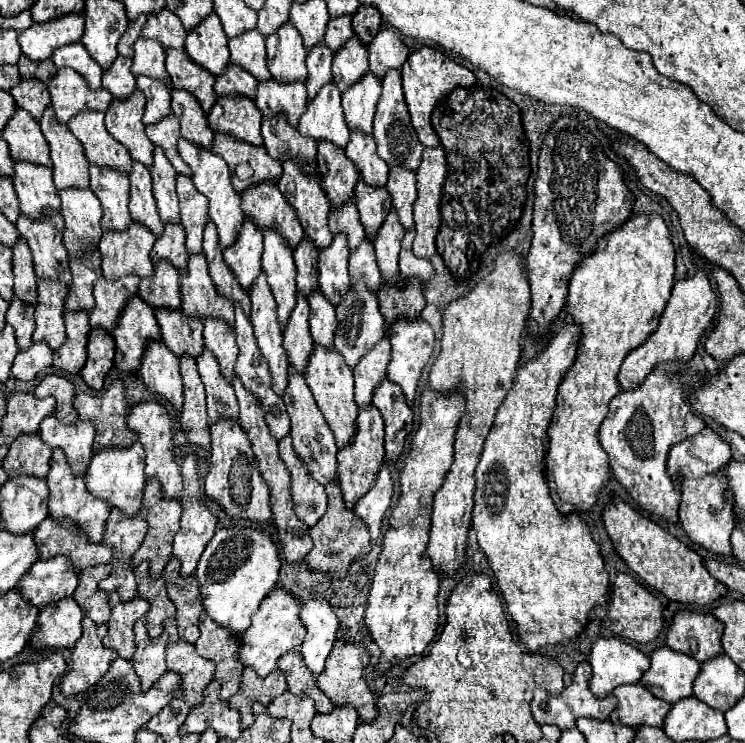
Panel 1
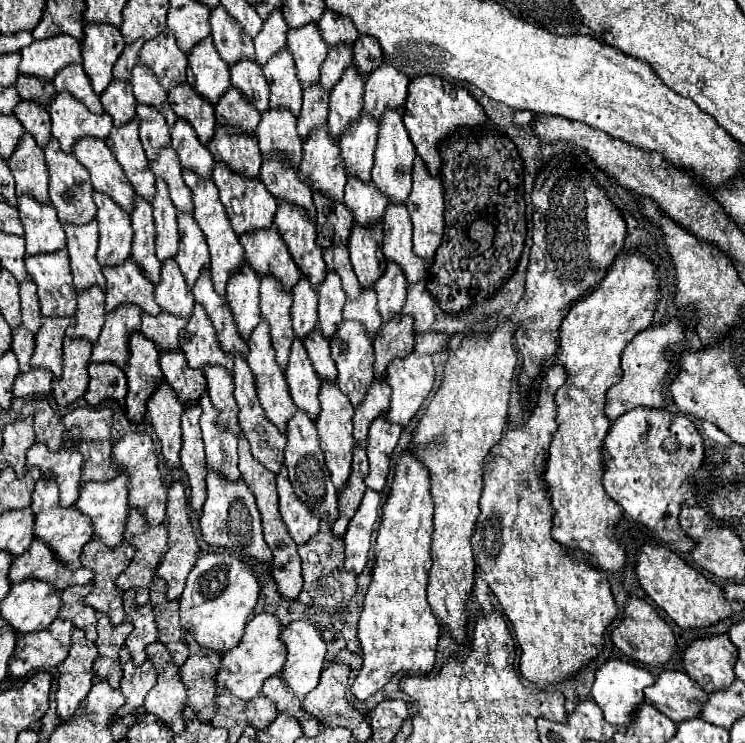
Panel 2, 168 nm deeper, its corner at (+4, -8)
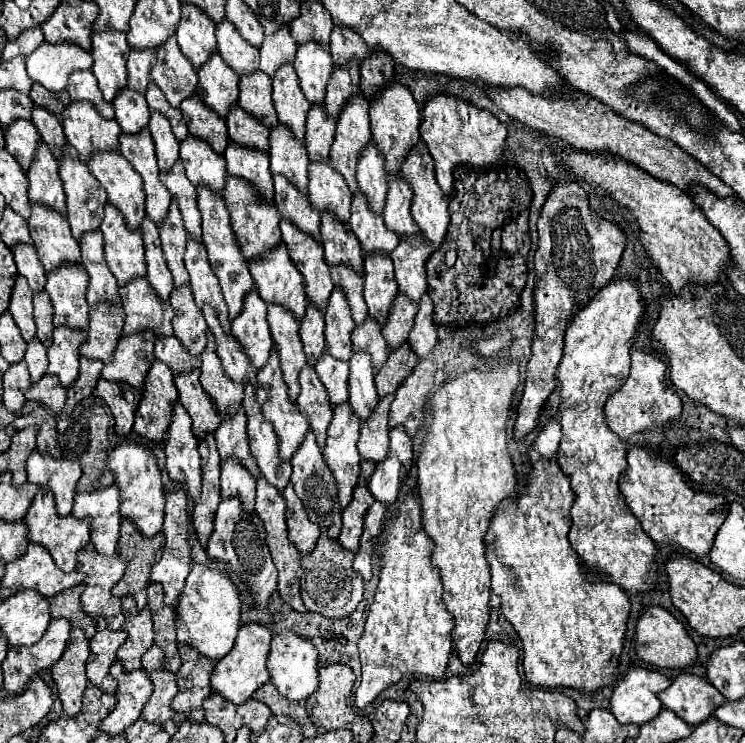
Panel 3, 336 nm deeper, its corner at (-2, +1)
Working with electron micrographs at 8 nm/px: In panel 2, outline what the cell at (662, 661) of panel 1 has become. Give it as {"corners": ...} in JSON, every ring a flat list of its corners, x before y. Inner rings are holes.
{"corners":[[662,670,656,684,644,690,646,704,658,708,672,722,696,718,700,714,700,704,706,700,706,692,678,670]]}

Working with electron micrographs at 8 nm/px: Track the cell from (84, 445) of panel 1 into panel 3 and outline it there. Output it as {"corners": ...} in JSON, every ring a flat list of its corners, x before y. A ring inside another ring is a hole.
{"corners":[[34,451,26,463,28,481,40,489,50,489,56,499,56,511,60,517,66,517,72,511,76,483,82,475,78,461,52,459,50,455,40,455]]}

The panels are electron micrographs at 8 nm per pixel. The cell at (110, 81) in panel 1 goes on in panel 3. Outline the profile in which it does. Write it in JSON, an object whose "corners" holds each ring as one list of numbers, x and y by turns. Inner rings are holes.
{"corners":[[124,89,116,95,112,105,116,109,116,121,122,127,122,131,134,135,134,131,142,131,148,127,150,111,144,95]]}

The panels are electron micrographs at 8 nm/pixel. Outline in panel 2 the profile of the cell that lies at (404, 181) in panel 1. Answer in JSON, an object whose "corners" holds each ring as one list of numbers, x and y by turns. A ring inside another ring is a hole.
{"corners":[[390,202,388,210,382,218,384,224,384,256,388,260,394,260,408,284,418,282,422,276,426,276,426,260,418,258,412,252,412,224,404,202]]}

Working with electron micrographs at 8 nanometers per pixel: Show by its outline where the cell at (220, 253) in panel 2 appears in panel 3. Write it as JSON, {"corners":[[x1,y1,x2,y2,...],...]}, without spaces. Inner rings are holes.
{"corners":[[198,187,198,209,202,213,202,243,208,251,208,261,212,265,212,271,216,273,216,277,220,281,222,295,224,295,224,301,228,305,228,315,232,321,242,311,244,295,250,293,254,287,252,275,250,275,248,265,240,253,240,247,236,245,236,237,234,237,232,227,230,227,230,213,226,211,222,195,216,195,216,193,208,191,206,187]]}

